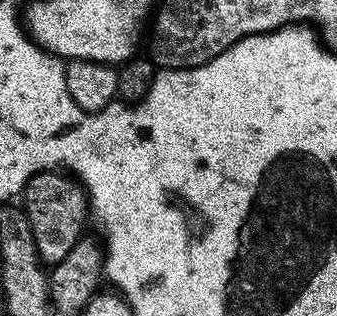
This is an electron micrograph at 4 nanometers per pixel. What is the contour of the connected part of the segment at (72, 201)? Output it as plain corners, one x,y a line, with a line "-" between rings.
47,169
35,173
27,180
21,192
21,200
24,200
23,209
33,232
39,259
47,266
61,262
61,258
65,258
65,254
69,254
69,250
73,250
75,243
84,235
83,223
89,220
89,201
82,184
62,171

